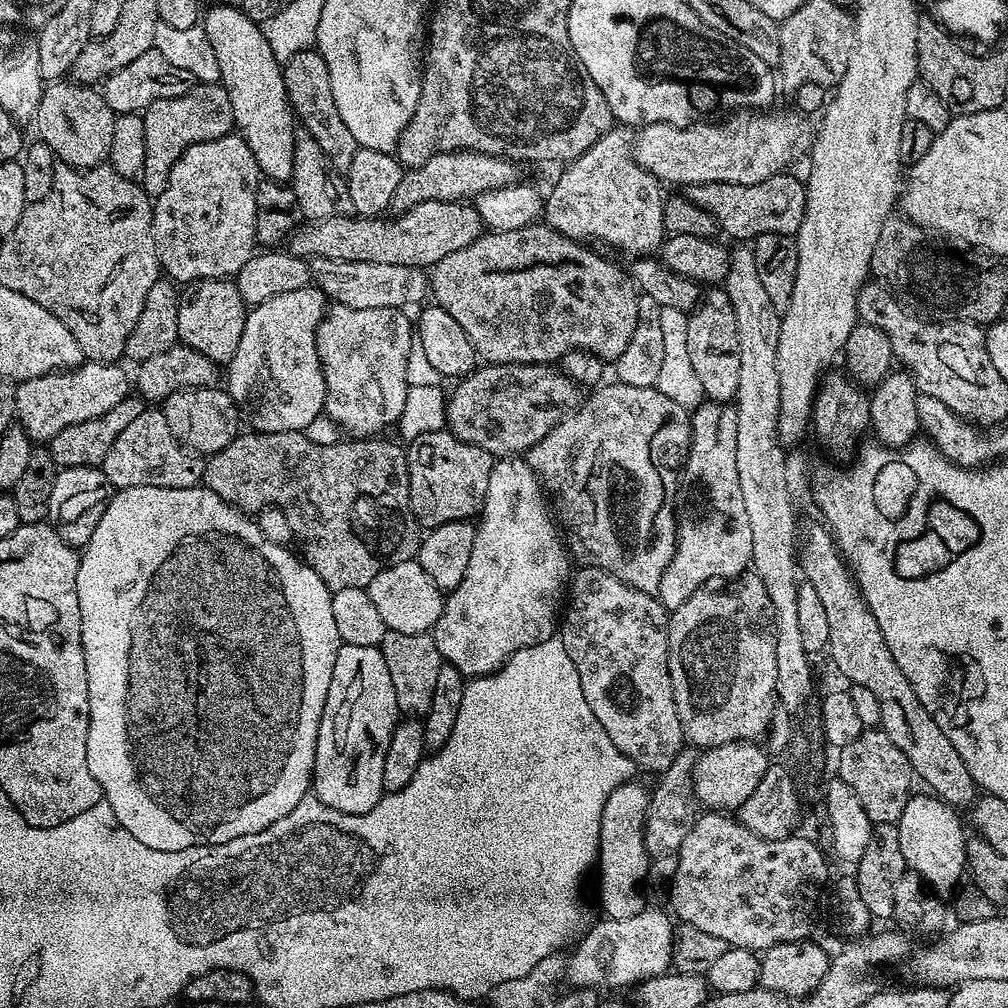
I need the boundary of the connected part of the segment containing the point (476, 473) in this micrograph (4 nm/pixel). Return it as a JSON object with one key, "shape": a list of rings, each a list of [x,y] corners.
{"shape":[[[447,430],[414,438],[406,451],[410,470],[410,504],[421,529],[479,517],[490,490],[494,457],[489,452],[470,442],[462,442]]]}

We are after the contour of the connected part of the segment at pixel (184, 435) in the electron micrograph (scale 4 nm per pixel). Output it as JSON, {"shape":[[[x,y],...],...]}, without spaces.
{"shape":[[[220,386],[181,388],[162,402],[162,410],[177,442],[197,454],[211,454],[230,446],[230,442],[242,428],[240,411],[232,397]]]}

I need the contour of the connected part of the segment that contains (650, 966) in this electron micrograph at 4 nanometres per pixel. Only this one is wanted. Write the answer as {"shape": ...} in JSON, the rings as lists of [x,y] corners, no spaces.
{"shape":[[[649,907],[642,914],[634,914],[634,918],[600,918],[581,938],[572,957],[567,957],[567,983],[570,982],[572,988],[624,988],[627,984],[637,986],[644,980],[667,973],[672,964],[674,924],[669,913],[664,912]]]}

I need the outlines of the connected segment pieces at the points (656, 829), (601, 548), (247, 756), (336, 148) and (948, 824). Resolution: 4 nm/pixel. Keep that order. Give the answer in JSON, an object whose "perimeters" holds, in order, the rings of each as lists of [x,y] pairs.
{"perimeters":[[[[695,747],[681,748],[678,758],[659,777],[660,785],[651,789],[648,797],[648,812],[644,815],[644,845],[649,857],[679,852],[680,844],[686,842],[686,834],[696,825],[698,805],[692,794],[692,771],[698,752]]],[[[619,382],[611,383],[605,383],[603,386],[597,387],[589,395],[593,396],[589,400],[587,397],[575,412],[563,416],[558,422],[558,426],[554,426],[554,430],[550,430],[550,434],[546,434],[546,438],[542,438],[542,442],[538,442],[533,448],[528,449],[526,459],[531,468],[535,470],[536,477],[540,479],[545,493],[550,494],[551,507],[554,509],[555,515],[562,525],[563,535],[566,537],[566,547],[575,559],[577,556],[581,560],[579,562],[581,565],[598,567],[603,572],[609,572],[611,576],[616,572],[659,572],[662,575],[666,566],[670,566],[670,562],[676,553],[678,516],[674,511],[674,504],[672,508],[672,499],[675,496],[677,499],[678,492],[677,489],[675,492],[672,487],[675,484],[677,487],[678,476],[677,473],[675,476],[672,471],[675,468],[677,471],[681,467],[681,450],[688,449],[692,441],[692,417],[689,409],[678,406],[678,402],[670,402],[670,398],[666,398],[666,394],[662,394],[654,386],[643,388],[642,386],[630,386]]],[[[134,486],[119,489],[109,500],[102,518],[98,518],[98,526],[94,526],[94,534],[90,534],[88,543],[83,545],[80,552],[80,565],[76,579],[78,590],[78,610],[80,611],[80,629],[82,630],[82,650],[86,658],[86,682],[88,683],[88,701],[90,702],[90,726],[86,734],[86,766],[90,766],[90,774],[100,783],[103,799],[110,806],[112,816],[122,822],[122,826],[142,846],[150,846],[150,850],[173,852],[186,850],[190,846],[206,846],[207,844],[225,844],[234,838],[242,838],[246,834],[258,834],[266,830],[278,818],[286,818],[302,798],[309,795],[312,783],[312,767],[316,757],[318,742],[318,726],[322,718],[322,710],[326,706],[326,694],[330,690],[330,678],[334,674],[334,662],[338,658],[341,640],[337,637],[334,624],[334,606],[330,602],[330,593],[322,578],[312,575],[312,569],[307,567],[299,555],[291,547],[275,544],[266,538],[259,523],[249,513],[241,512],[233,504],[226,503],[218,494],[209,488],[197,486],[194,488],[167,488],[166,486]]],[[[309,50],[302,54],[294,54],[283,65],[284,85],[288,101],[292,104],[293,113],[298,117],[303,131],[316,139],[324,153],[330,158],[333,169],[346,170],[350,162],[354,162],[354,154],[358,147],[354,134],[346,127],[346,122],[338,114],[338,105],[334,102],[334,90],[330,86],[330,70],[326,66],[326,58],[318,50]]],[[[931,794],[923,795],[909,796],[906,810],[902,810],[895,823],[898,846],[902,846],[902,858],[907,871],[917,872],[931,891],[941,898],[948,898],[955,893],[966,872],[966,831],[960,825],[960,820],[956,817],[957,809],[953,805]]]]}

